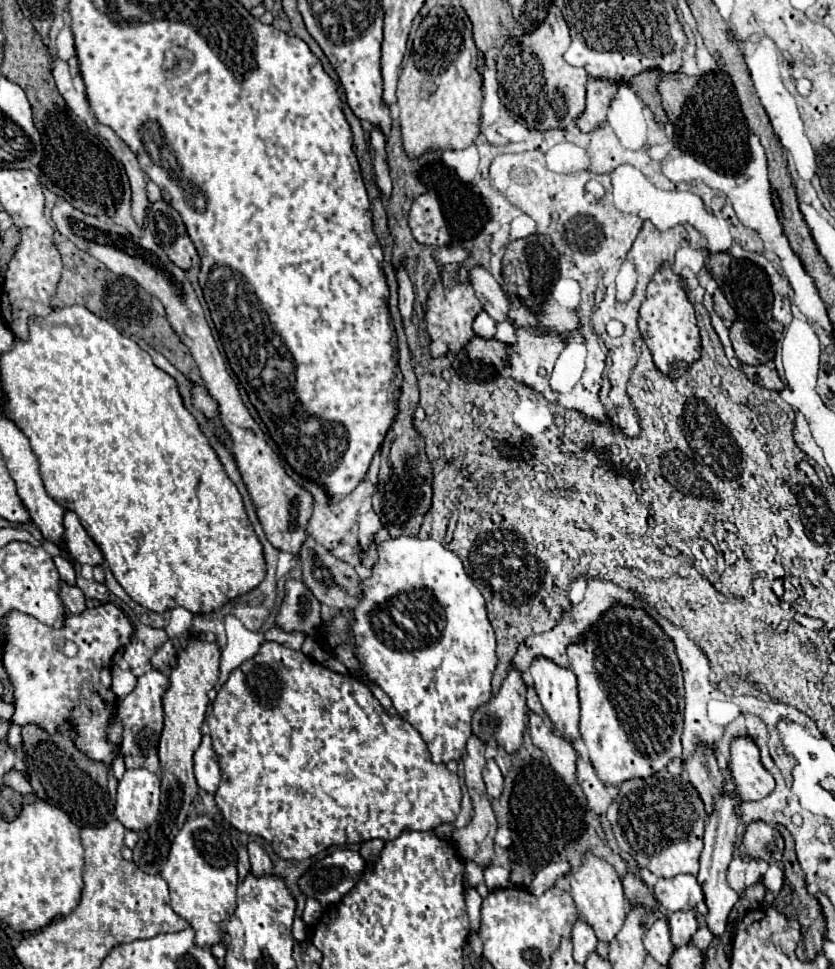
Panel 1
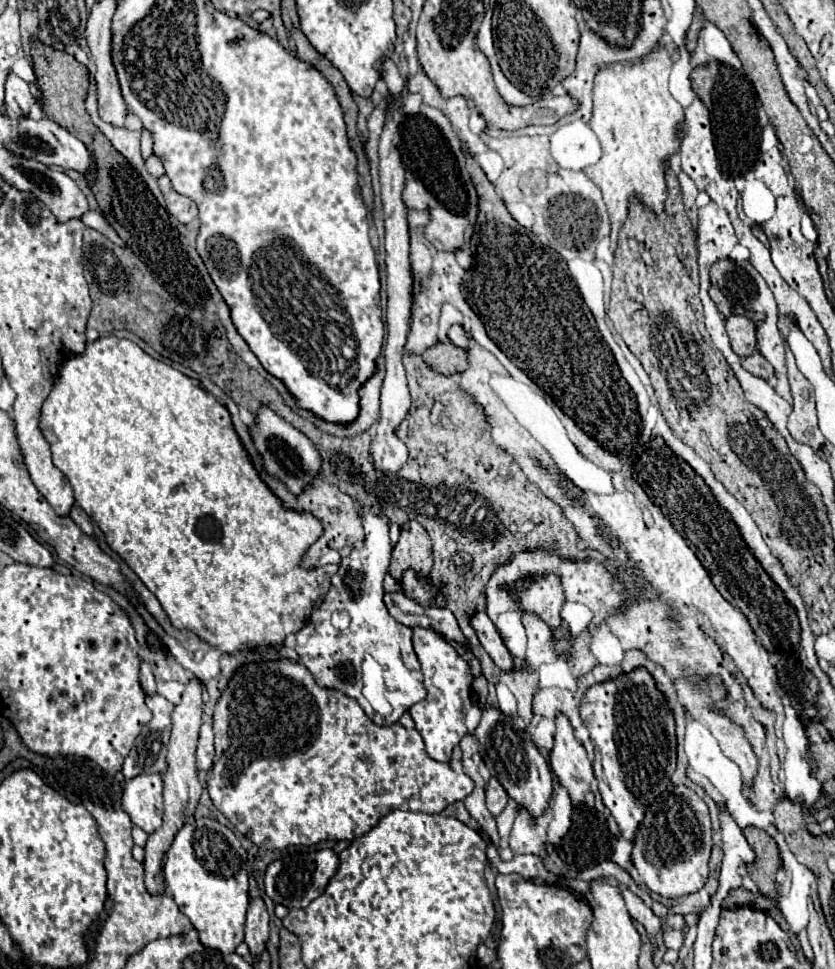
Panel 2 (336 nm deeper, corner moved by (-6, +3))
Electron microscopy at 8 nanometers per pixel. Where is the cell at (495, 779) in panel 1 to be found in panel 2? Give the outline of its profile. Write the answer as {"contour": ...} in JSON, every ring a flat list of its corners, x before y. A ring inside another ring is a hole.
{"contour":[[492,777,488,781,488,787,486,787,486,805,488,805,488,809,494,815,498,815,508,805,508,793,504,791,504,787,498,783,496,777]]}

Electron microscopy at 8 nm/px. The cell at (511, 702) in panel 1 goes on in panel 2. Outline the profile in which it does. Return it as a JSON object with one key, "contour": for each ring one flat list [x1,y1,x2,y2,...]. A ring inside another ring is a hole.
{"contour":[[486,707,482,711,482,719,474,729,474,737,480,743,482,759,490,773,502,783,506,793,518,807,526,807,532,815,540,815,550,801,552,793,552,773,548,769,546,759,540,755,536,745,524,737,524,731,516,727,514,717,504,715,498,707]]}

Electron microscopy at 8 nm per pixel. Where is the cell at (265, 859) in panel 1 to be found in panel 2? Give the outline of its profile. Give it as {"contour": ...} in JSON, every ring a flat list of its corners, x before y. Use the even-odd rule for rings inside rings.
{"contour":[[254,897,248,907,246,919,246,943,252,953,260,953,268,941,268,911,262,897]]}

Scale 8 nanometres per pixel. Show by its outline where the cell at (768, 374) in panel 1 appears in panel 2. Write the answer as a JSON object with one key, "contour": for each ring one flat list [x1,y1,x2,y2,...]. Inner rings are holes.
{"contour":[[758,351,752,353,750,357,744,357,744,359,742,359,742,365,744,365,746,371,750,371,752,375,762,377,762,379,766,379,766,381,770,381,770,379,774,377,774,367,772,367]]}

